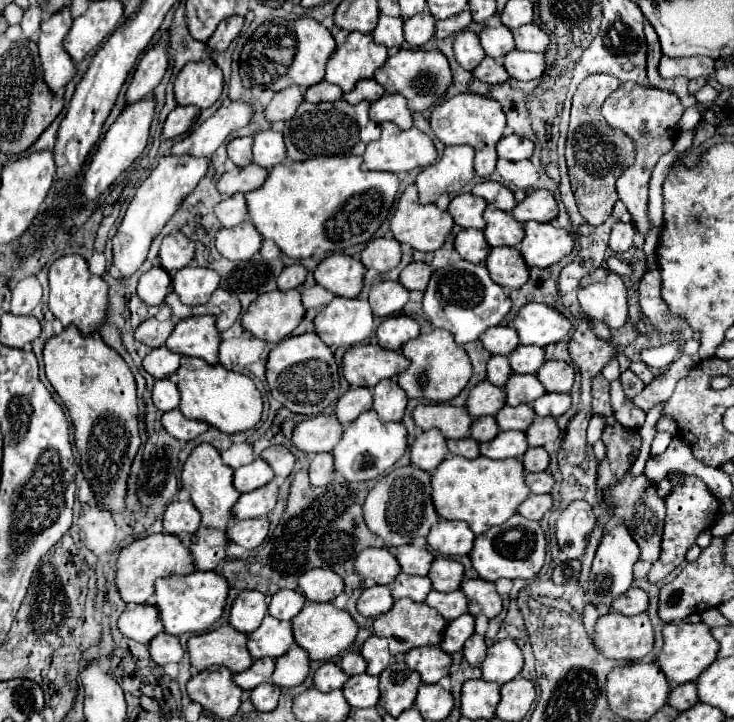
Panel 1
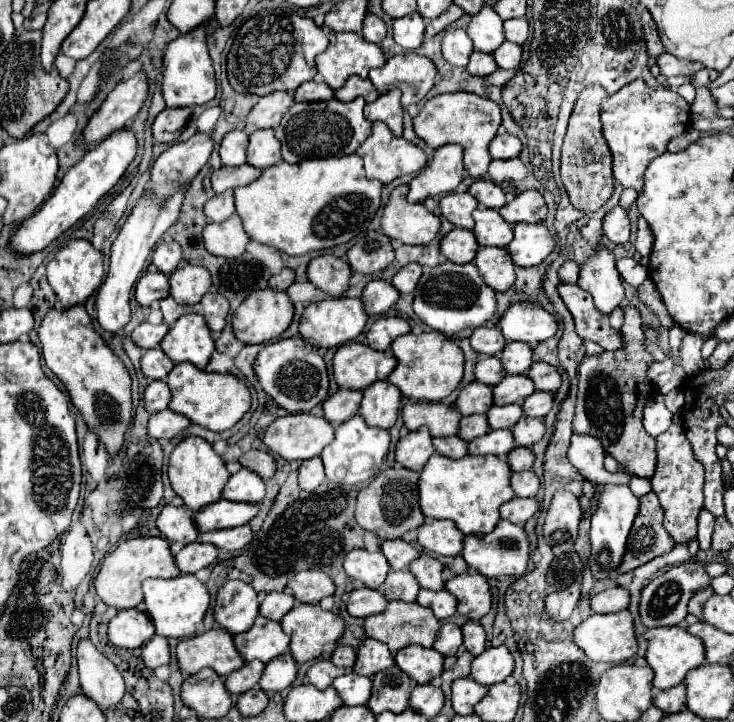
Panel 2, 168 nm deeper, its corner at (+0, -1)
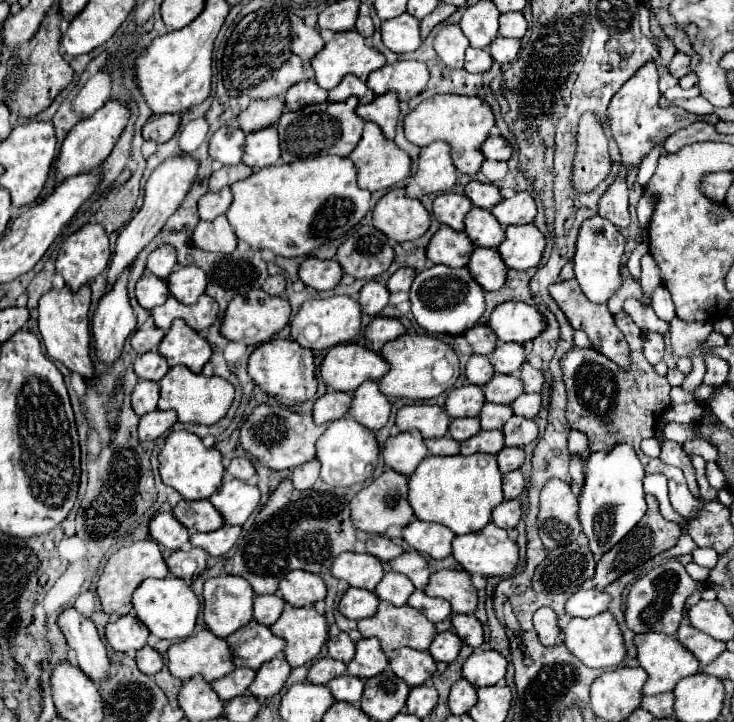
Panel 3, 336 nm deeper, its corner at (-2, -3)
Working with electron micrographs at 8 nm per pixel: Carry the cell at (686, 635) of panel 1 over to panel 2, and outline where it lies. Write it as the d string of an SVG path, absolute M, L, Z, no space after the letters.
M684 626L650 628L650 630L646 630L646 638L648 638L646 662L654 670L654 688L656 690L668 690L676 684L680 684L690 670L694 670L706 662L704 644L694 634L688 634L688 630Z

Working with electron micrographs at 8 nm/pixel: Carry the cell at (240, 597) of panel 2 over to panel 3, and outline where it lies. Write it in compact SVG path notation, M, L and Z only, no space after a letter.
M216 576L208 578L204 582L204 602L202 602L202 614L208 630L220 638L230 636L244 624L252 620L252 602L254 602L254 592L252 586L240 578L240 576Z

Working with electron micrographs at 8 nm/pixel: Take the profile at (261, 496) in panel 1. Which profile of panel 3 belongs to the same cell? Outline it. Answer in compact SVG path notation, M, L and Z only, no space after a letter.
M180 500L174 508L172 514L190 530L190 532L212 532L216 528L222 528L222 516L218 510L210 504L210 500Z

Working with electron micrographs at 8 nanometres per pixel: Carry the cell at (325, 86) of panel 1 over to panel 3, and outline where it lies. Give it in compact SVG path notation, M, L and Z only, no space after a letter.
M306 80L306 82L298 82L288 88L288 92L284 96L284 104L286 104L286 110L296 112L302 106L318 104L318 102L324 102L326 98L328 98L326 90L322 90L314 80Z

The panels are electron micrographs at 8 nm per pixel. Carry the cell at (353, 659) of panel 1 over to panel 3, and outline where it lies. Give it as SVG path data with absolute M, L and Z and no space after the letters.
M340 632L338 636L332 636L328 640L328 654L336 660L342 660L348 664L348 660L354 656L354 642L346 632Z

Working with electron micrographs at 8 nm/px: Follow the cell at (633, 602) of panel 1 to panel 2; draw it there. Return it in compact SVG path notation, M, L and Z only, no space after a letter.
M614 586L610 590L590 596L590 606L598 614L612 614L612 612L626 610L628 604L630 604L630 592L622 586Z

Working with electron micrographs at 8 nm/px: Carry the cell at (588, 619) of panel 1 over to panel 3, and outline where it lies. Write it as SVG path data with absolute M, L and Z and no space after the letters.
M570 454L570 476L578 486L584 484L584 460L578 454Z

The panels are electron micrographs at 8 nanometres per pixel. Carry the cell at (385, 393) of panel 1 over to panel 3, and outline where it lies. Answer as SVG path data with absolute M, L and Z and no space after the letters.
M364 382L356 388L356 392L352 396L348 416L352 416L358 424L362 424L362 426L370 428L372 432L376 432L388 422L390 402L378 390L376 382Z

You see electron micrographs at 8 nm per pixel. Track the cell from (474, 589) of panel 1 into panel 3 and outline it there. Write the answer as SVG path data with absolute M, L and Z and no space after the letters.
M438 570L430 576L424 592L450 602L452 612L472 614L476 610L476 588L470 582L470 574L464 570Z

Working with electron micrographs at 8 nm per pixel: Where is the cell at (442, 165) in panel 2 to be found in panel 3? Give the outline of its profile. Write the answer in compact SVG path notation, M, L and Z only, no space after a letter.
M434 142L420 148L418 168L410 176L406 196L420 198L424 194L436 194L450 190L456 182L456 168L450 158L450 146L446 142Z

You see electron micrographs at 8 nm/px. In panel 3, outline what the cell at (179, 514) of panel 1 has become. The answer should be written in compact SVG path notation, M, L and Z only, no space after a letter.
M160 512L150 520L150 536L168 550L180 550L188 544L188 530L170 512Z

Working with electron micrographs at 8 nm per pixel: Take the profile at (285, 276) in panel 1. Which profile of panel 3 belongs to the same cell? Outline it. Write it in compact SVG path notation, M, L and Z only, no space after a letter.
M268 276L266 282L262 284L262 290L270 296L280 296L284 294L284 288L286 288L286 280L282 276Z

